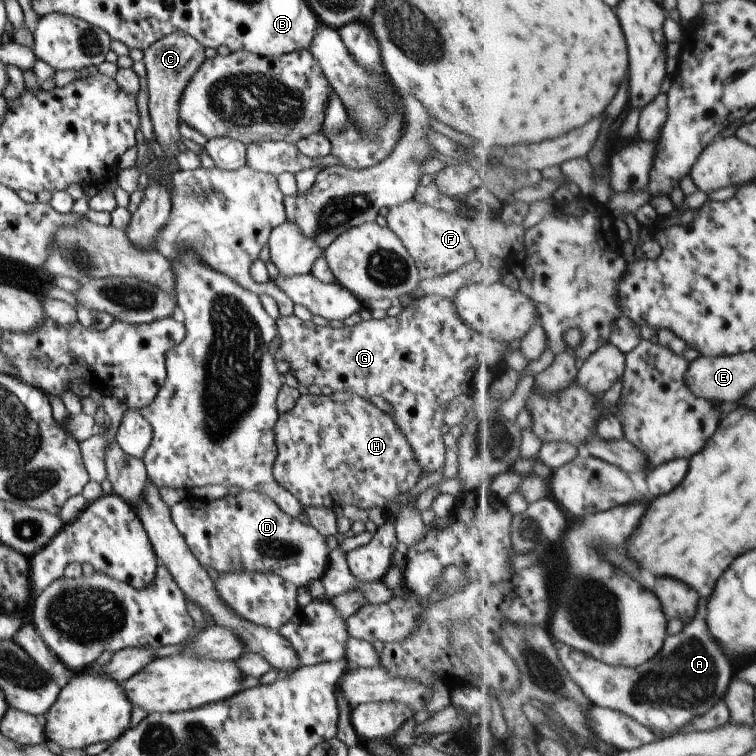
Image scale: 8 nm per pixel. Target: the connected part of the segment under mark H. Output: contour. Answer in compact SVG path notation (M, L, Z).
M349 390L344 392L333 392L331 396L325 395L312 395L310 393L300 395L296 406L286 412L286 414L279 414L278 422L274 426L274 436L276 436L276 448L278 448L278 456L274 461L272 472L276 482L285 488L289 493L294 496L294 499L301 506L316 507L316 508L331 508L333 506L343 507L346 504L352 504L363 510L370 510L371 508L379 508L382 513L390 514L390 505L397 500L400 495L411 492L412 488L416 486L421 479L423 471L420 464L416 462L416 456L408 444L408 440L404 438L404 432L400 432L400 428L396 426L396 422L392 420L390 414L377 408L368 399L361 396L354 395Z

